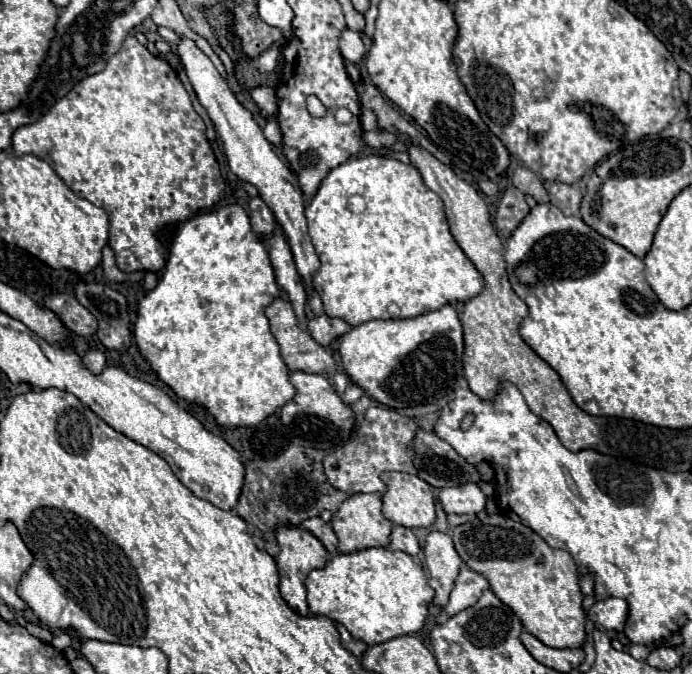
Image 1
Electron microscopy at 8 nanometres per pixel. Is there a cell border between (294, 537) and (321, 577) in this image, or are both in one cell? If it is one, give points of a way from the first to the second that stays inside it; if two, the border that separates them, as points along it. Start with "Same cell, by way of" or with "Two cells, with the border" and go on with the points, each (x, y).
Two cells, with the border (310, 614), (307, 603), (306, 578), (312, 570), (323, 568), (330, 556)

